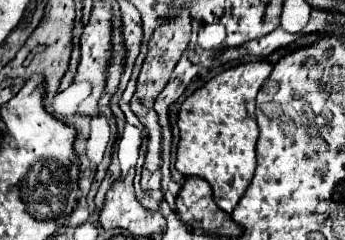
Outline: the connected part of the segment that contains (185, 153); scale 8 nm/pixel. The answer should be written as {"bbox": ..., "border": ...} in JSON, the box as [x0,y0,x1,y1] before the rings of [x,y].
{"bbox":[176,61,272,213],"border":[[[266,61],[230,67],[210,79],[180,105],[176,169],[186,177],[196,175],[208,181],[214,201],[224,213],[234,211],[256,169],[254,147],[258,139],[258,125],[254,115],[254,97],[270,71],[272,65]]]}

